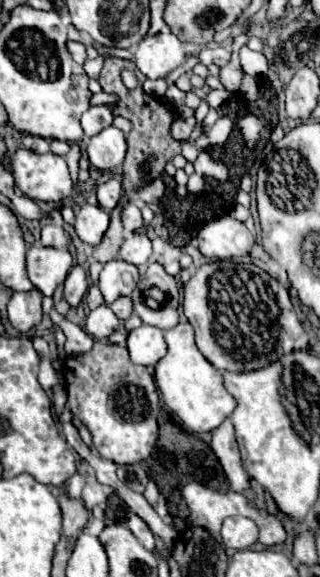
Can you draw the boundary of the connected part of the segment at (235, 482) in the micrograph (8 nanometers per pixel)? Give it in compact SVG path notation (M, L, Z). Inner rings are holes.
M226 419L222 425L218 425L212 431L210 447L220 459L222 469L230 481L230 487L238 493L244 493L248 499L254 501L254 493L250 489L250 477L242 467L242 459L240 459L240 451L238 451L236 437L234 437L234 427L230 419Z

